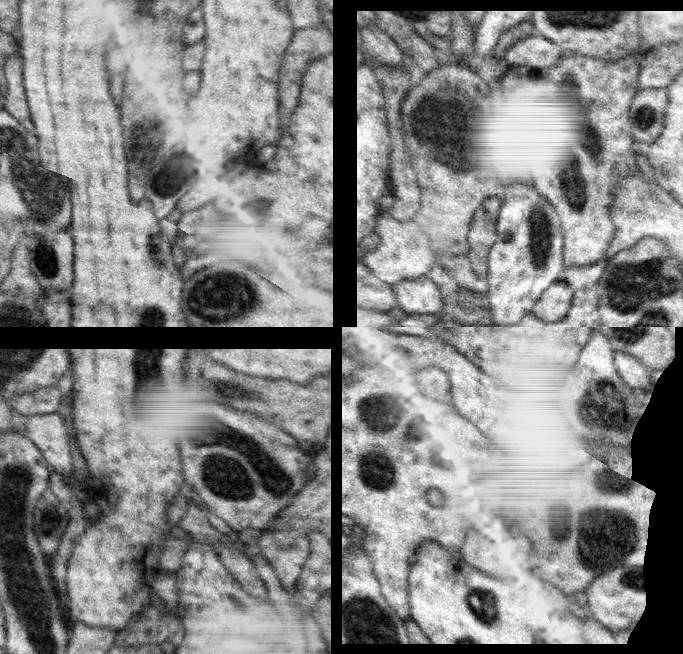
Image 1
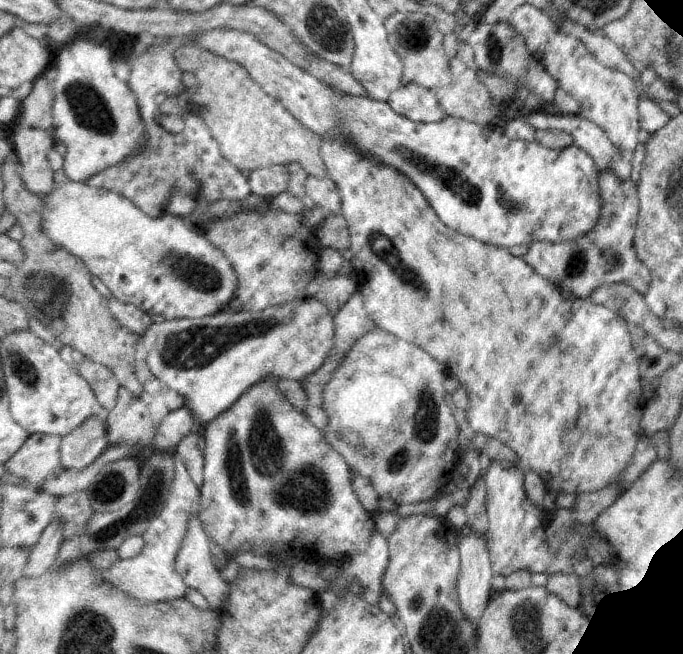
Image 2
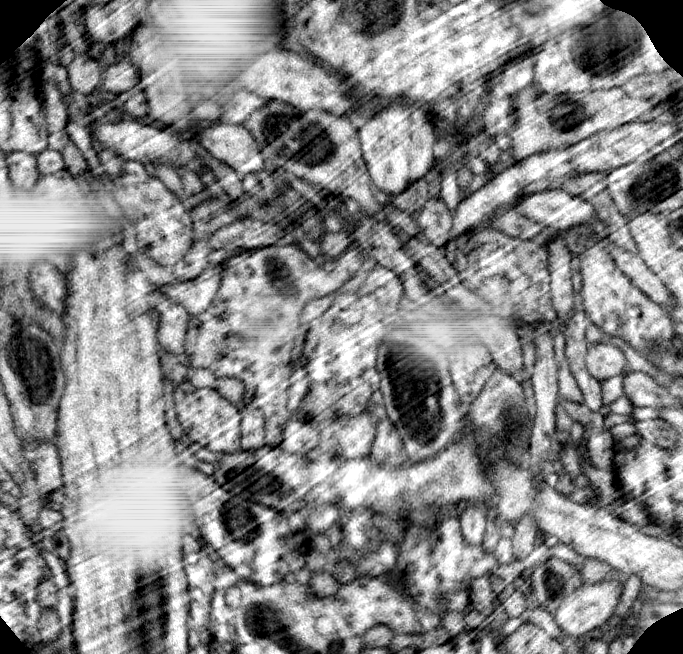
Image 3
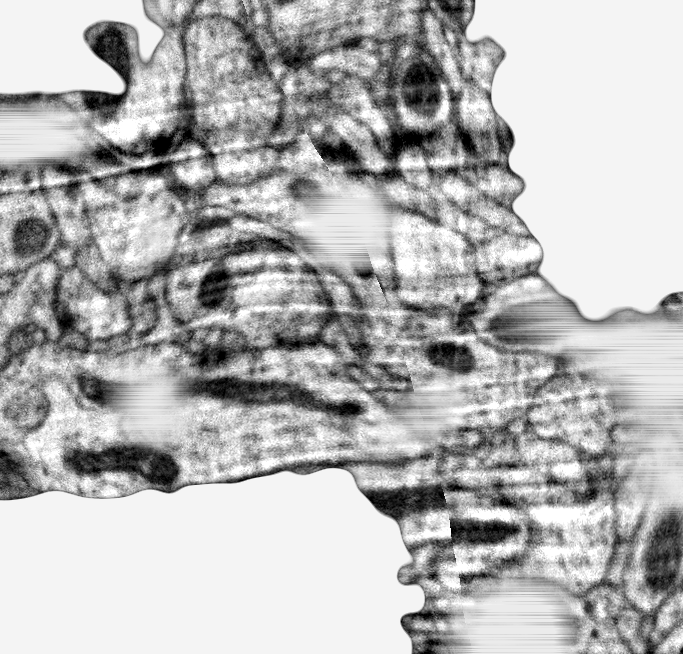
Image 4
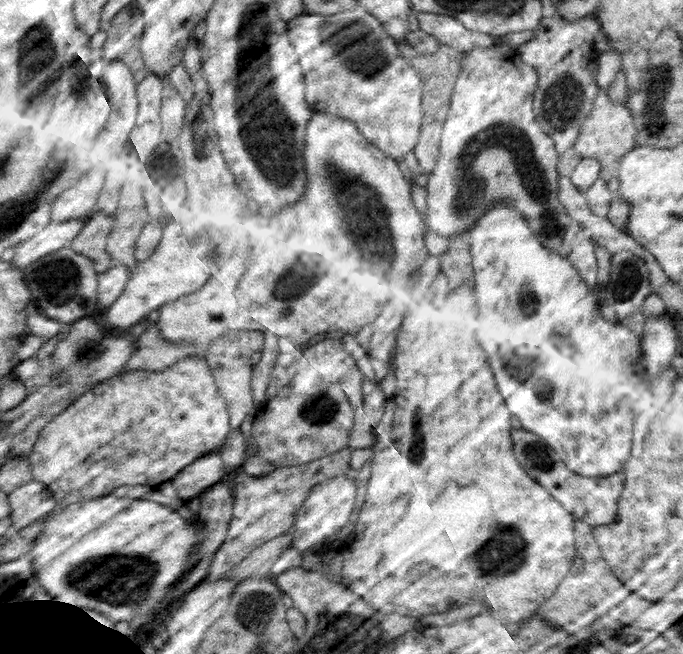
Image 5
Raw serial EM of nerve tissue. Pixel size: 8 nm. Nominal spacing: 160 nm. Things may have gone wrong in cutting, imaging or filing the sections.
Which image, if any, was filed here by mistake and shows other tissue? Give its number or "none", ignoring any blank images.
3

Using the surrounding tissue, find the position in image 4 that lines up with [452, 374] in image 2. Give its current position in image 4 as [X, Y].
[209, 360]

